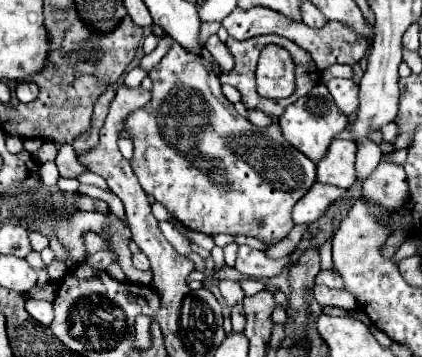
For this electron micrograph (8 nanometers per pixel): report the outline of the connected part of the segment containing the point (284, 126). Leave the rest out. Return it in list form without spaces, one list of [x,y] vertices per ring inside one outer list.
[[[318,83],[308,95],[304,95],[296,103],[292,103],[280,117],[280,129],[286,137],[286,141],[290,145],[294,145],[298,151],[302,151],[314,163],[318,163],[326,155],[332,139],[336,139],[344,129],[348,129],[348,123],[350,123],[348,115],[344,115],[336,105],[332,105],[332,101],[334,99],[332,99],[330,91],[326,89],[326,85]]]

